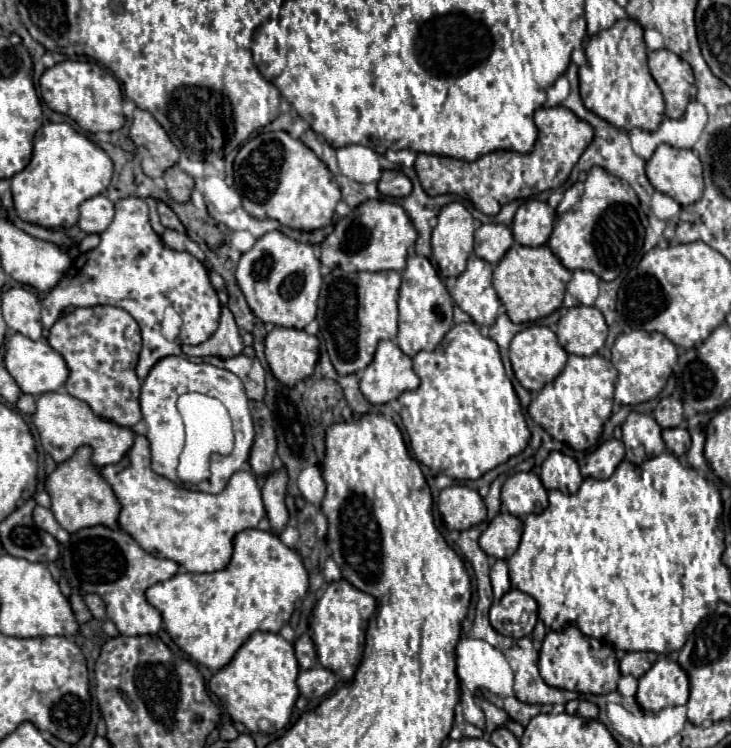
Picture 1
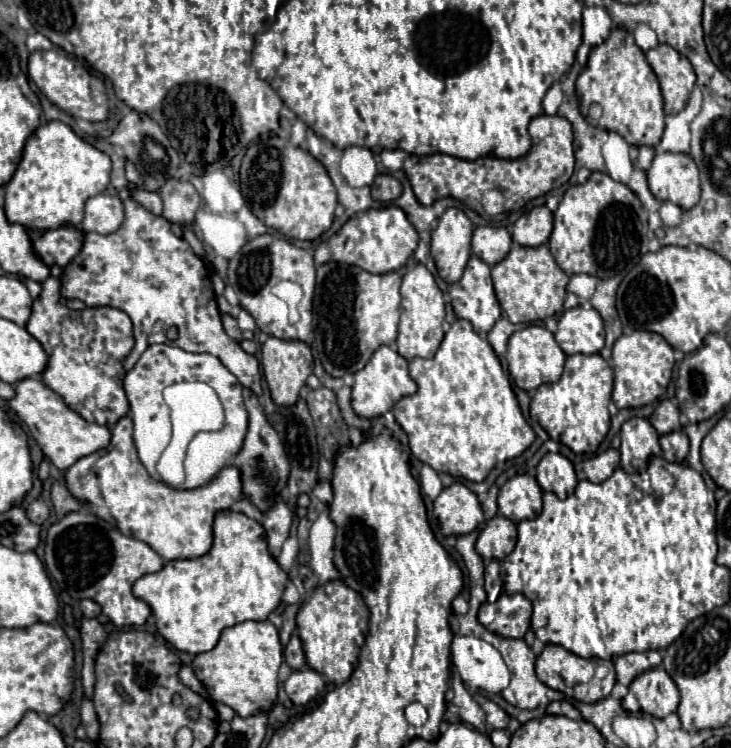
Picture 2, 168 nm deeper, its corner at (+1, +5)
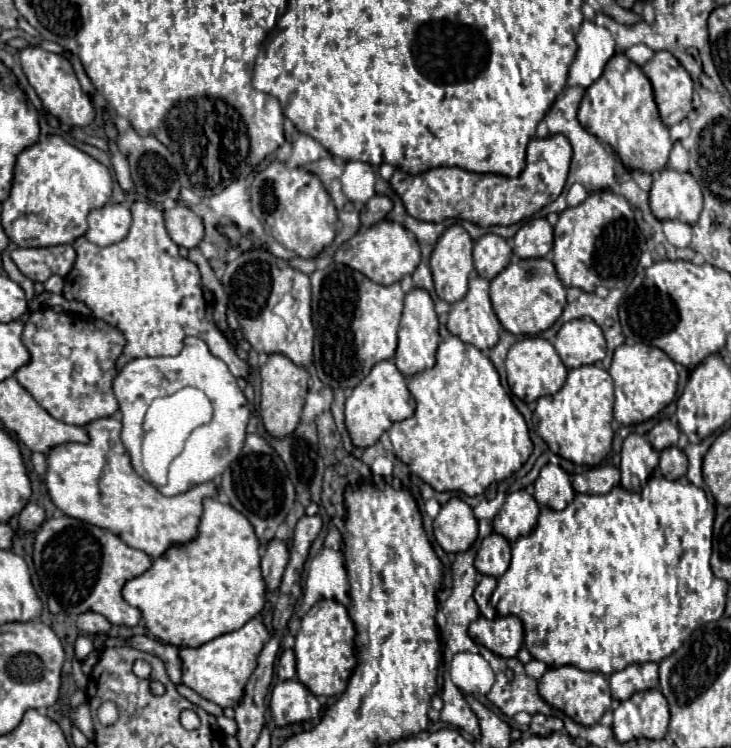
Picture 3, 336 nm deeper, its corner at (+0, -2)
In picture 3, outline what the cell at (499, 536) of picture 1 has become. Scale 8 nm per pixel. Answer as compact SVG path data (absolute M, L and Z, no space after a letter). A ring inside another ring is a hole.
M491 533L487 539L481 541L481 549L475 557L475 567L483 575L501 577L511 561L511 547L509 541L497 533Z

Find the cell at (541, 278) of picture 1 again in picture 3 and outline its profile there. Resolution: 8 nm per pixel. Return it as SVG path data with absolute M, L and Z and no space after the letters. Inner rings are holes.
M513 257L511 263L491 281L491 305L493 311L499 319L499 323L503 325L505 331L513 333L513 335L537 335L545 329L549 329L563 313L565 305L567 305L567 287L559 281L557 271L553 267L553 263L543 257L543 259L519 259Z

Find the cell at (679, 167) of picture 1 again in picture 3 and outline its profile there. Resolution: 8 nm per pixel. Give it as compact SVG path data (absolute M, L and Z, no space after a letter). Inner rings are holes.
M665 167L653 177L649 205L659 221L677 219L693 225L703 209L703 193L689 173Z

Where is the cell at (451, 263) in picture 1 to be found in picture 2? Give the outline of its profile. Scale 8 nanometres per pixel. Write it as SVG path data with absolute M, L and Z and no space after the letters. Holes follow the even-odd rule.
M448 208L440 218L438 226L432 231L430 253L438 276L452 284L462 278L464 266L470 258L470 238L472 238L472 222L460 208Z

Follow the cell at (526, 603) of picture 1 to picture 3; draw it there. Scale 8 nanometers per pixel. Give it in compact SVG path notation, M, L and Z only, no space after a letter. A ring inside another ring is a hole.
M513 615L495 617L493 621L479 617L471 623L469 635L499 657L515 657L523 645L523 623Z

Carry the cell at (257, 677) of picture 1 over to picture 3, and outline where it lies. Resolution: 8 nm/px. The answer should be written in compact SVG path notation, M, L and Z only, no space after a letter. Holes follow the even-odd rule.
M259 617L249 619L241 629L225 633L209 643L199 647L179 647L181 667L183 667L183 683L197 691L201 697L217 703L219 707L237 707L237 701L243 697L245 683L255 669L257 655L269 639L269 631L265 629Z

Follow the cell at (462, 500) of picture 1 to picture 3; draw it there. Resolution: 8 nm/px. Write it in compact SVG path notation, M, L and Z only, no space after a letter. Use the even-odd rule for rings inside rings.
M461 499L447 501L433 521L435 539L445 553L463 553L477 539L477 519L473 509Z

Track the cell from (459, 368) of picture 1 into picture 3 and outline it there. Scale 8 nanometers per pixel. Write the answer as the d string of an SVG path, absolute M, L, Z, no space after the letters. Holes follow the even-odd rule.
M447 337L439 343L435 359L431 369L409 379L409 393L417 403L415 415L395 423L389 431L389 439L397 457L435 491L461 491L467 497L483 495L489 485L511 477L529 459L533 443L529 439L527 423L503 389L491 359L477 347L463 343L459 337Z

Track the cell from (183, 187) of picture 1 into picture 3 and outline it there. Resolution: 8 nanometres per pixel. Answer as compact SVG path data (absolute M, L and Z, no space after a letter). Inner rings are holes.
M169 205L165 211L165 223L169 237L175 245L195 249L203 241L203 221L189 207Z

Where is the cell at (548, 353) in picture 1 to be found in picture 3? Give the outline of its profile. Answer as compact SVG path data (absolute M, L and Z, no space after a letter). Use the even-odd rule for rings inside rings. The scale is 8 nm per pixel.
M525 337L517 341L507 353L505 367L507 367L507 383L511 391L525 403L533 403L543 395L553 395L563 387L567 377L567 367L559 359L555 347L541 337Z

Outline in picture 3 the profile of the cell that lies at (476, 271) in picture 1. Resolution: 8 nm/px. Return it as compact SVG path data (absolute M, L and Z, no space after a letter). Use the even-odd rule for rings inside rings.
M479 275L469 279L467 295L451 307L447 329L451 335L463 339L463 343L469 343L481 351L489 351L497 345L503 329L489 301L487 279Z

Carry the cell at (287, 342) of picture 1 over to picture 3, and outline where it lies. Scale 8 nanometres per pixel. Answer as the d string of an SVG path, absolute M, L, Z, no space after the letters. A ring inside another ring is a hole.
M269 355L267 363L261 367L261 403L259 417L269 435L281 439L295 431L301 419L301 409L307 397L307 371L297 367L291 359L283 355Z

